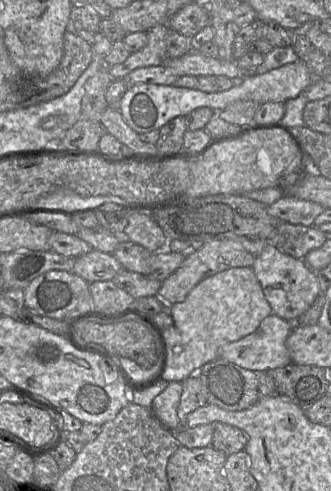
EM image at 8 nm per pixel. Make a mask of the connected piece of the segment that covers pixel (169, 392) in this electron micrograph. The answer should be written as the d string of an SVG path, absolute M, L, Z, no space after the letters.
M169 382L168 386L152 401L151 408L154 416L170 431L182 428L177 415L181 393L181 382Z

